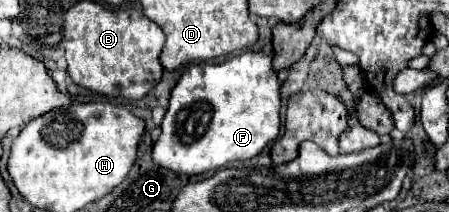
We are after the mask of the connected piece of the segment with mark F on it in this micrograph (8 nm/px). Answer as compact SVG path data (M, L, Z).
M244 52L218 64L190 64L172 88L160 136L152 144L152 160L162 168L186 176L200 176L236 160L250 160L278 138L280 132L280 80L272 64L272 52Z

